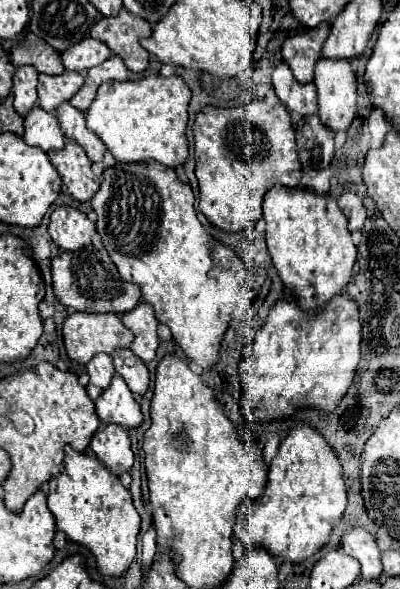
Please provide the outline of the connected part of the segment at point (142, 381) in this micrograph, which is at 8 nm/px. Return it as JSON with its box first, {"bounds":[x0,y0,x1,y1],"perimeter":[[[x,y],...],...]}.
{"bounds":[111,348,149,396],"perimeter":[[[129,348],[115,350],[115,354],[111,354],[111,356],[113,356],[113,362],[115,362],[117,374],[123,376],[129,390],[137,396],[145,394],[147,388],[149,388],[149,370],[147,370],[145,362],[139,360]]]}

